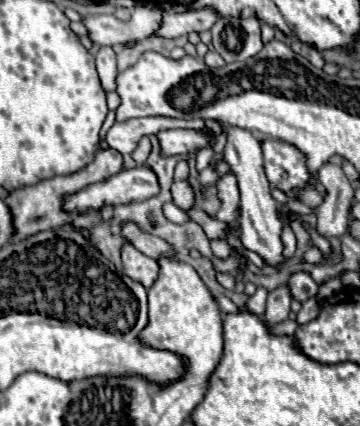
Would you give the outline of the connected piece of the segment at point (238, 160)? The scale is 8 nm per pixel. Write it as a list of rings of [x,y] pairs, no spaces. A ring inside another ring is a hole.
[[[228,126],[226,134],[226,146],[222,152],[222,160],[230,164],[232,172],[238,178],[238,188],[240,188],[240,226],[242,226],[242,246],[248,250],[258,252],[268,264],[278,266],[284,262],[282,258],[282,220],[278,216],[278,204],[270,196],[270,184],[264,176],[264,166],[262,166],[262,150],[258,138],[244,128],[238,126]]]

